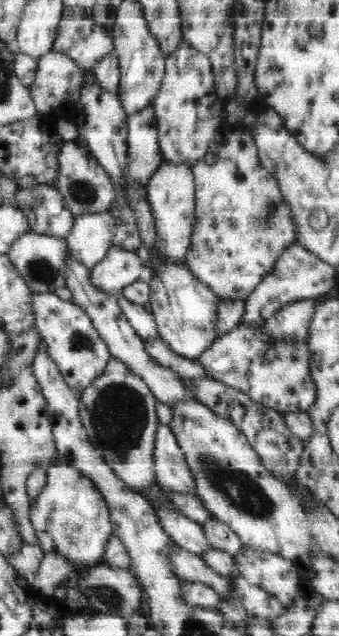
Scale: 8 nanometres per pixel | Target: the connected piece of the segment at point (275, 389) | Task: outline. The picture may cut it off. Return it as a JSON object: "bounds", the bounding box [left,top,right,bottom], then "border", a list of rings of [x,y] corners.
{"bounds":[199,324,316,415],"border":[[[238,324],[230,332],[216,337],[214,342],[199,357],[199,362],[210,379],[226,384],[250,397],[252,401],[276,412],[286,415],[288,412],[307,412],[316,400],[316,388],[310,375],[310,351],[307,350],[307,341],[285,342],[271,344],[269,336],[263,332],[263,324],[258,327]]]}

